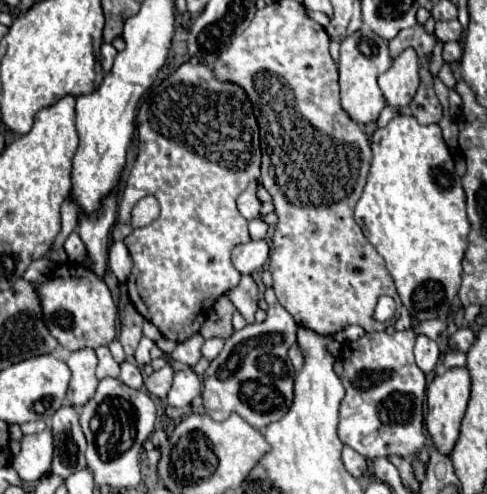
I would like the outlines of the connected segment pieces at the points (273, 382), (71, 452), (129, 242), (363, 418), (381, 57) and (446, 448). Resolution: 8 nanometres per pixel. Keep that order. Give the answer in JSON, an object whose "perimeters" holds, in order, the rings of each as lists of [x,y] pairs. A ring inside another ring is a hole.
{"perimeters":[[[[272,288],[264,292],[268,300],[268,318],[262,324],[250,324],[234,332],[224,350],[214,358],[204,372],[204,408],[214,420],[224,420],[230,412],[240,414],[252,428],[262,430],[268,424],[280,420],[294,400],[294,376],[296,370],[288,358],[288,348],[296,344],[298,324],[286,308],[274,296]]],[[[62,406],[50,420],[52,432],[54,432],[54,460],[52,460],[52,472],[68,478],[76,470],[82,470],[86,466],[84,462],[84,450],[86,450],[86,438],[80,430],[78,422],[78,410],[74,406]]],[[[184,62],[174,74],[170,74],[168,78],[164,78],[156,88],[148,90],[140,102],[140,110],[138,110],[138,158],[136,158],[136,164],[132,166],[130,170],[130,176],[126,180],[126,186],[124,186],[124,192],[122,192],[122,198],[120,198],[120,204],[118,204],[118,220],[120,222],[130,222],[130,212],[134,208],[134,204],[138,202],[138,196],[148,196],[152,194],[158,202],[160,202],[160,216],[144,226],[144,228],[136,228],[126,240],[124,244],[128,246],[130,250],[130,256],[134,260],[134,266],[132,266],[132,274],[128,276],[126,280],[126,286],[128,286],[128,298],[130,302],[134,304],[134,308],[148,320],[152,322],[164,338],[168,340],[174,340],[174,342],[184,342],[188,338],[192,338],[194,334],[198,334],[198,330],[202,328],[204,320],[206,320],[206,314],[208,310],[214,306],[214,302],[228,290],[232,290],[234,286],[238,286],[240,282],[240,272],[232,266],[232,260],[230,260],[230,252],[234,246],[242,244],[242,242],[248,242],[250,236],[248,236],[248,220],[238,212],[236,208],[236,198],[246,190],[248,182],[260,178],[260,132],[258,132],[258,122],[256,122],[256,116],[254,116],[254,110],[252,110],[252,102],[248,98],[248,94],[234,82],[220,82],[214,78],[214,70],[206,64],[192,64],[192,62]]],[[[448,314],[444,318],[432,318],[432,320],[418,322],[416,326],[402,330],[402,332],[394,332],[394,334],[368,332],[362,338],[342,346],[340,356],[342,356],[344,372],[342,372],[340,380],[346,388],[346,396],[340,404],[338,436],[346,446],[352,446],[370,462],[378,456],[390,456],[390,454],[398,454],[398,456],[408,460],[416,452],[422,450],[424,440],[426,440],[424,430],[422,430],[422,400],[424,400],[426,380],[424,380],[424,372],[414,362],[412,348],[414,348],[414,342],[416,342],[418,335],[424,334],[436,340],[440,333],[448,328],[450,320],[452,320],[452,314]]],[[[362,26],[356,34],[342,40],[340,62],[338,62],[340,98],[342,98],[342,108],[350,114],[352,120],[356,120],[360,124],[378,120],[382,108],[386,106],[386,100],[384,100],[384,94],[382,94],[376,78],[384,70],[388,70],[388,66],[392,66],[392,58],[388,54],[388,40],[376,36],[372,30],[368,30],[368,26]]],[[[452,368],[452,370],[444,372],[442,376],[436,376],[426,392],[428,392],[426,394],[426,400],[428,400],[428,416],[426,416],[428,434],[432,436],[436,450],[444,456],[450,456],[456,442],[458,442],[460,422],[464,418],[466,404],[470,398],[470,374],[466,368]]]]}

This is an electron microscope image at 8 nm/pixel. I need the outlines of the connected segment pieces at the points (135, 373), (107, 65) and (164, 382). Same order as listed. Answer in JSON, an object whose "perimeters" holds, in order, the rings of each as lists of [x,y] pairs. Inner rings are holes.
{"perimeters":[[[[124,362],[120,368],[122,368],[120,380],[122,380],[126,386],[130,386],[130,388],[134,388],[134,390],[142,390],[142,388],[144,388],[144,384],[142,384],[142,374],[140,374],[140,368],[138,368],[136,364]]],[[[102,42],[102,48],[100,48],[100,52],[102,52],[102,68],[104,68],[104,72],[108,72],[110,68],[112,68],[112,62],[114,62],[114,58],[116,58],[116,48],[112,46],[112,44],[108,44],[108,42]]],[[[166,362],[164,368],[156,370],[148,380],[146,380],[146,390],[158,398],[166,398],[170,386],[172,386],[172,378],[174,378],[174,368],[170,362]]]]}

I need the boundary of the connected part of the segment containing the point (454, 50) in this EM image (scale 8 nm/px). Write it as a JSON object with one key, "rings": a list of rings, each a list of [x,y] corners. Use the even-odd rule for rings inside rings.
{"rings":[[[446,42],[442,56],[444,56],[444,62],[446,62],[446,64],[460,62],[460,58],[462,58],[462,48],[460,48],[460,44],[458,44],[458,42]]]}

